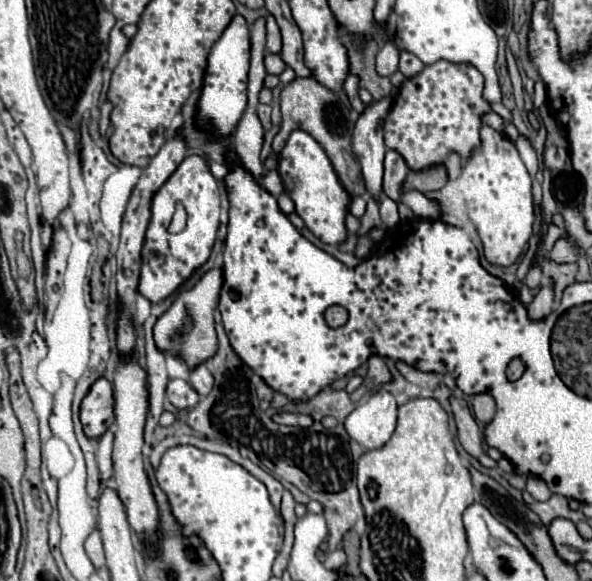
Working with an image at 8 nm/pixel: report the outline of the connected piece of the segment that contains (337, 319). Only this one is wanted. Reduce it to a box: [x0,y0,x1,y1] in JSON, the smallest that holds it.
[325,306,347,328]

